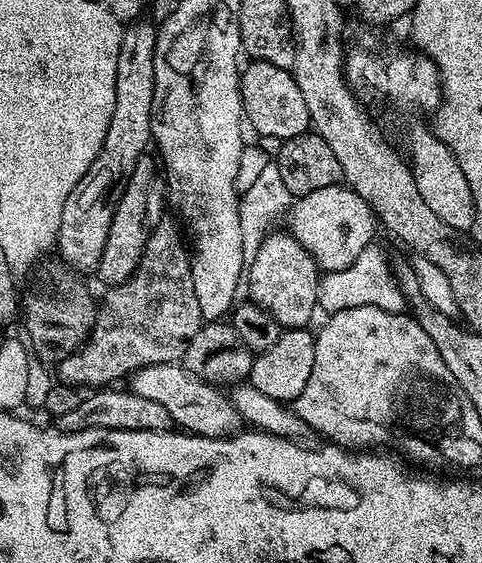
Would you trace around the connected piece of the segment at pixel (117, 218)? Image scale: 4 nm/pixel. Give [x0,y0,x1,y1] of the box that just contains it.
[98,156,158,286]

